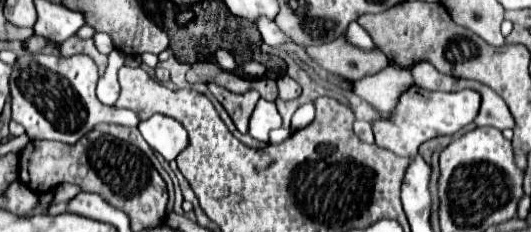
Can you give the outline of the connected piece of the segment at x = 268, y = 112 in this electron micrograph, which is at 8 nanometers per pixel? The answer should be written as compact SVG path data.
M260 99L252 117L250 117L248 133L258 141L268 143L270 141L270 131L278 129L278 127L282 127L282 117L276 109L276 103Z

